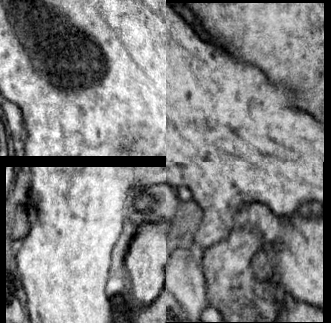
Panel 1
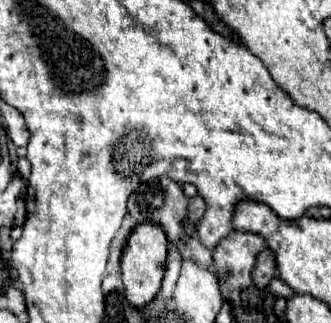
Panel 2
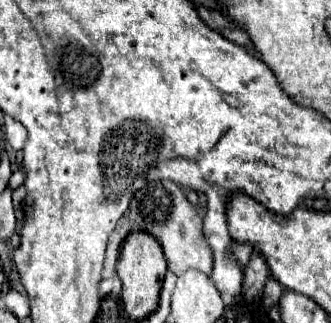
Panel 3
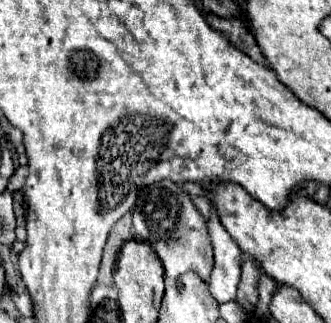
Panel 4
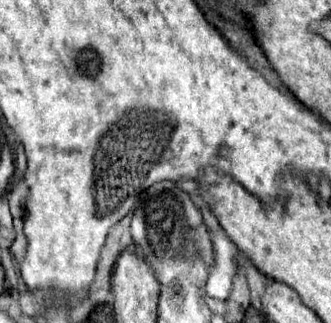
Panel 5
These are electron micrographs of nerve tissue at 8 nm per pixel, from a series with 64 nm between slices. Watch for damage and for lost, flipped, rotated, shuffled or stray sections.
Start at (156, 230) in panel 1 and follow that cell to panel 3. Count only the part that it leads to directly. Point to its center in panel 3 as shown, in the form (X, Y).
(142, 268)

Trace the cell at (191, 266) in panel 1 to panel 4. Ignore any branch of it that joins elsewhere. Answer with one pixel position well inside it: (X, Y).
(190, 306)

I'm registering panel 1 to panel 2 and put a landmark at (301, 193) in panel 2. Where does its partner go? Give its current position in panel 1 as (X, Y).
(291, 185)

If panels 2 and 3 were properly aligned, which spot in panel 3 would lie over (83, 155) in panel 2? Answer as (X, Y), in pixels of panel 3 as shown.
(79, 155)

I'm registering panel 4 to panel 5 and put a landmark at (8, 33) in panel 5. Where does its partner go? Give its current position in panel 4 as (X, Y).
(8, 30)

